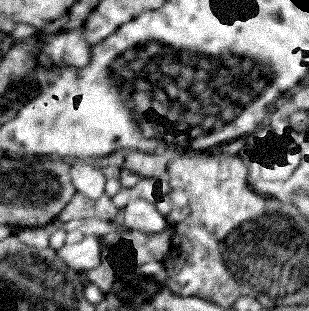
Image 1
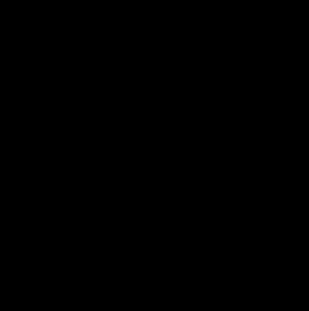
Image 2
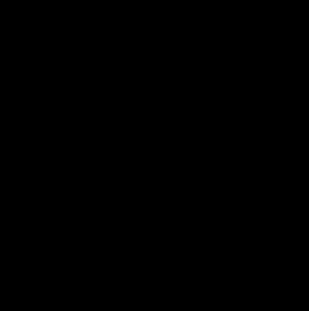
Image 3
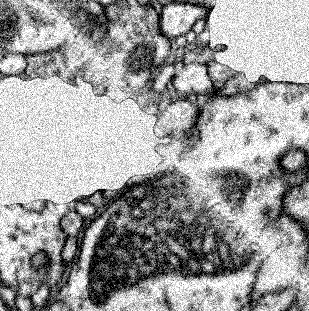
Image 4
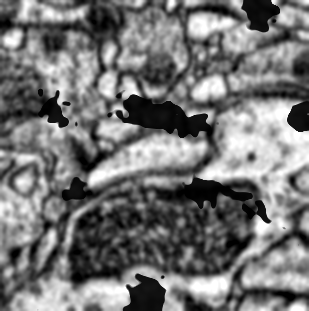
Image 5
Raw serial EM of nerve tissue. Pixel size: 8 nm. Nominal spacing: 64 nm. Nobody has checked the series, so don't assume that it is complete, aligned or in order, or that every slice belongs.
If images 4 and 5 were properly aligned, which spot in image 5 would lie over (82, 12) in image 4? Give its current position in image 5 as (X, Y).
(107, 12)

